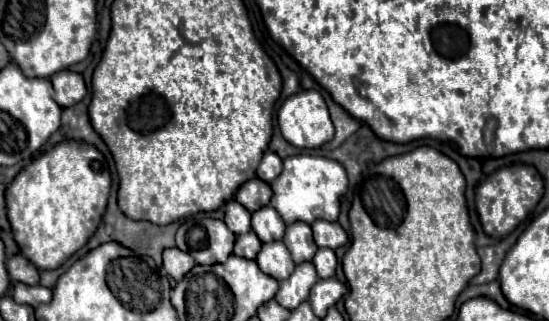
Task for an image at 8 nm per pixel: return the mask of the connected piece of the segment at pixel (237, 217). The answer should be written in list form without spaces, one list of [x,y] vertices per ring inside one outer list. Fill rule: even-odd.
[[[230,199],[224,205],[224,223],[236,235],[248,233],[250,231],[250,213],[248,213],[248,209],[244,209],[244,205],[240,205],[238,201]]]

